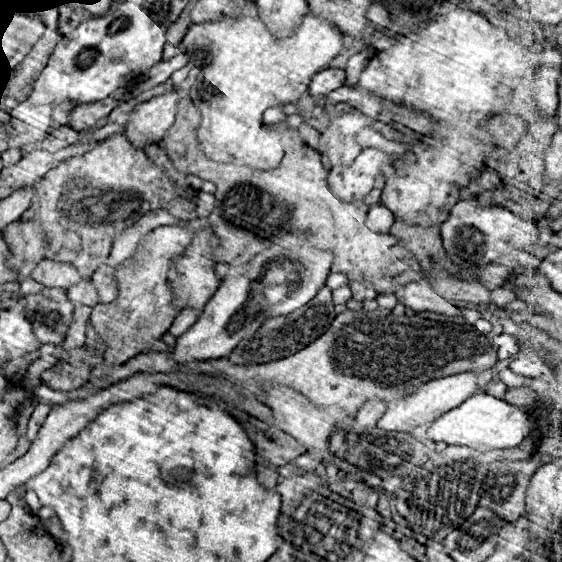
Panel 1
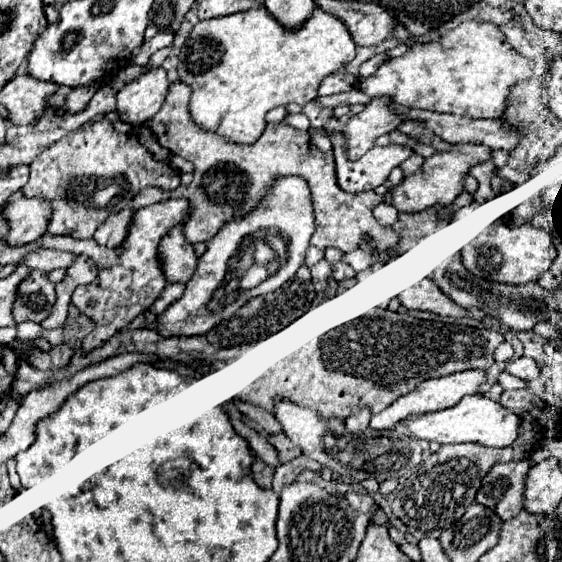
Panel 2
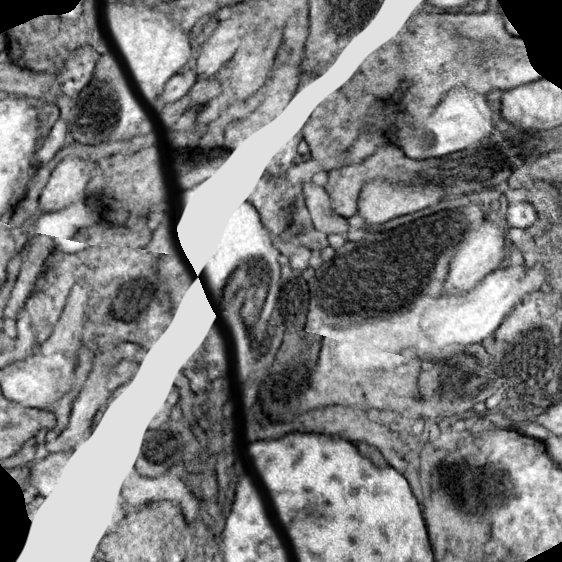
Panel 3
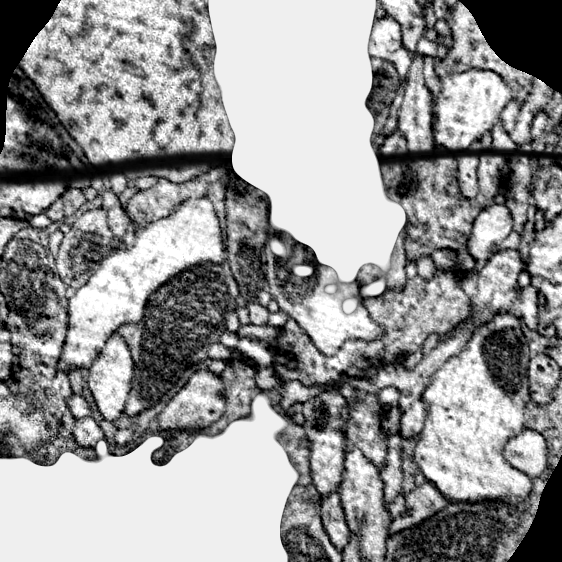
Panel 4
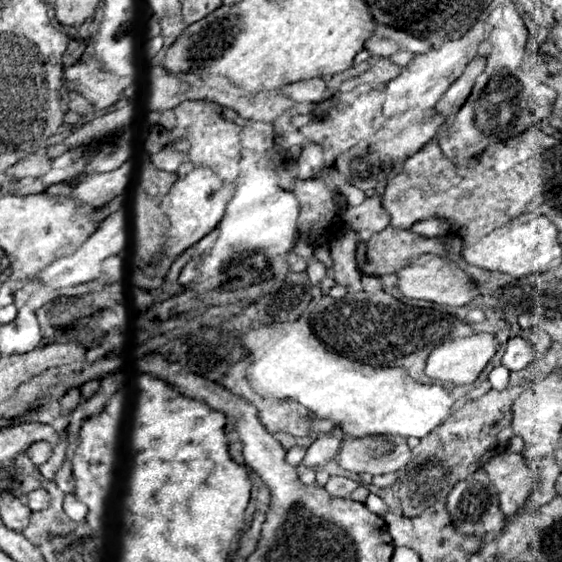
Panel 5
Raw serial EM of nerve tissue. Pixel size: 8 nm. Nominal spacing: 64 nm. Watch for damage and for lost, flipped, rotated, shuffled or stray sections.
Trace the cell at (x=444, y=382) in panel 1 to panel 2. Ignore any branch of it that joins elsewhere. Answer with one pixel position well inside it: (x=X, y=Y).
(x=437, y=395)

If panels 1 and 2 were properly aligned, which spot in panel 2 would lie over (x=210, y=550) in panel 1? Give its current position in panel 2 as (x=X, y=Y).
(x=205, y=553)

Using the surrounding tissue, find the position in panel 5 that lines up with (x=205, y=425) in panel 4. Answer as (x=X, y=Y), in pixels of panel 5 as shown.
(x=441, y=262)

